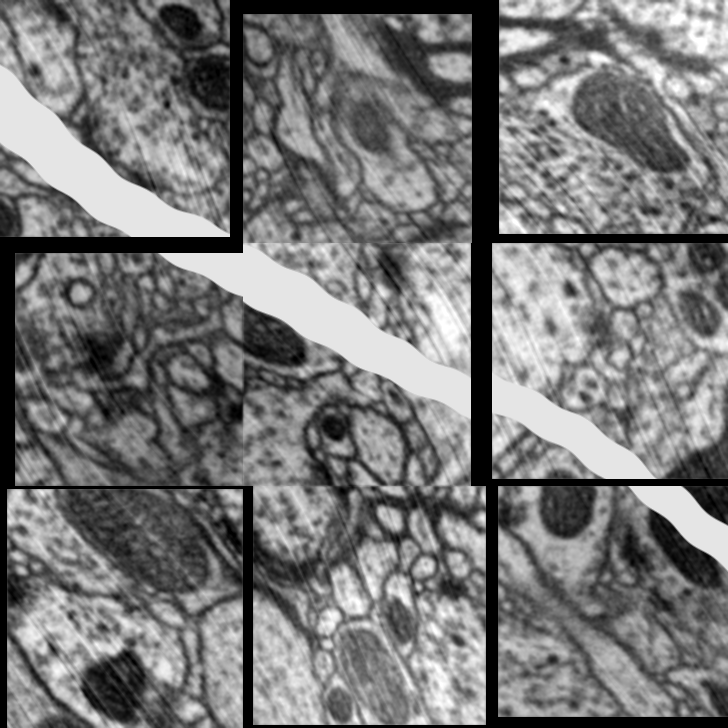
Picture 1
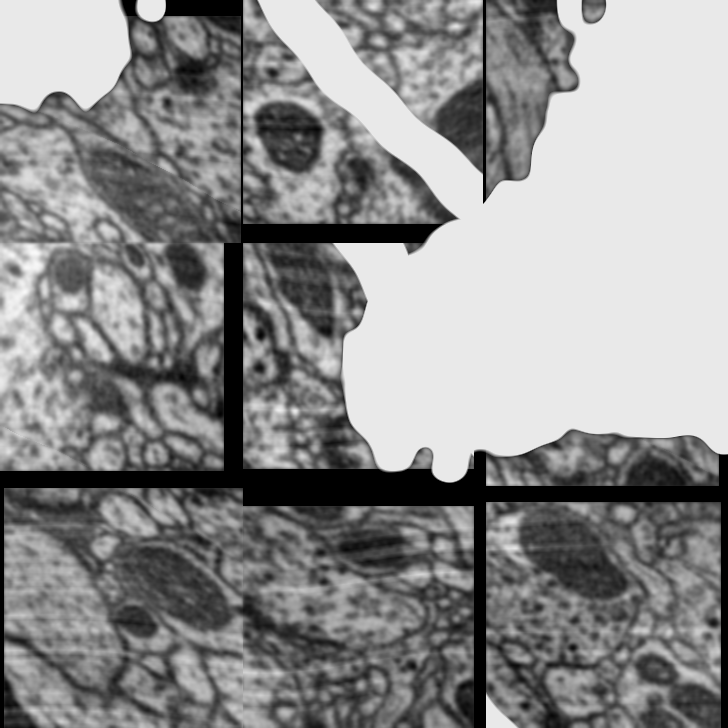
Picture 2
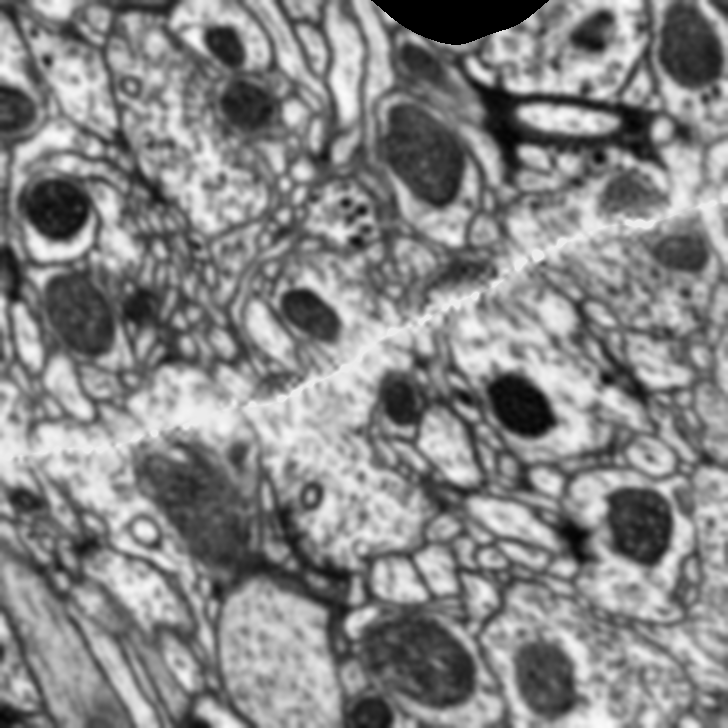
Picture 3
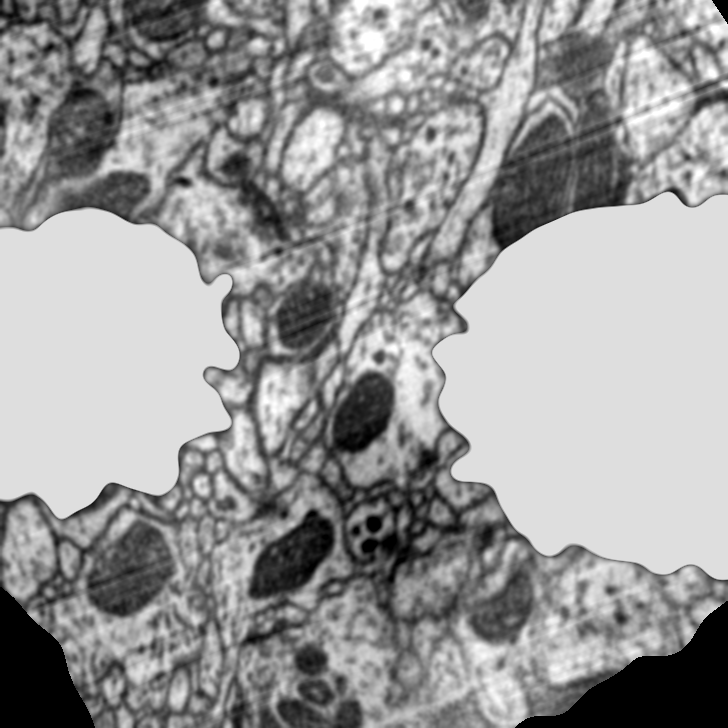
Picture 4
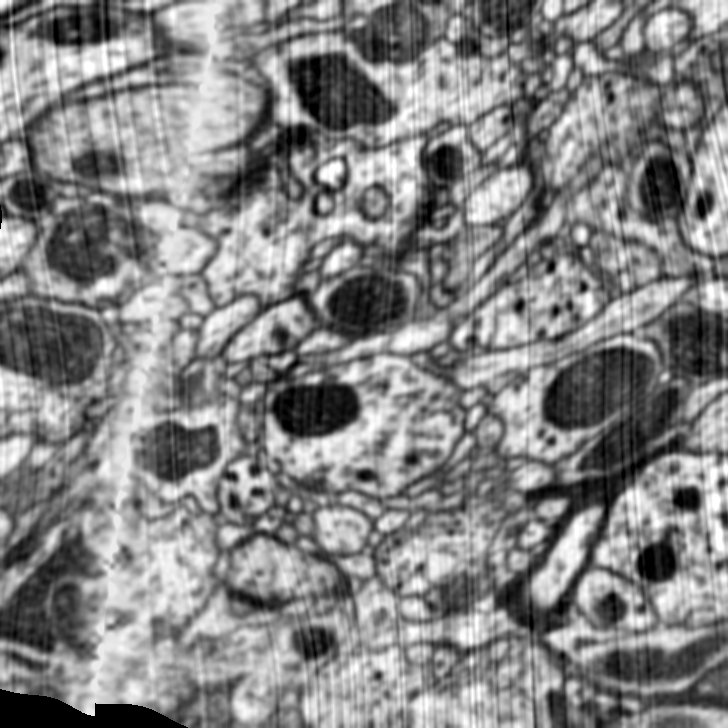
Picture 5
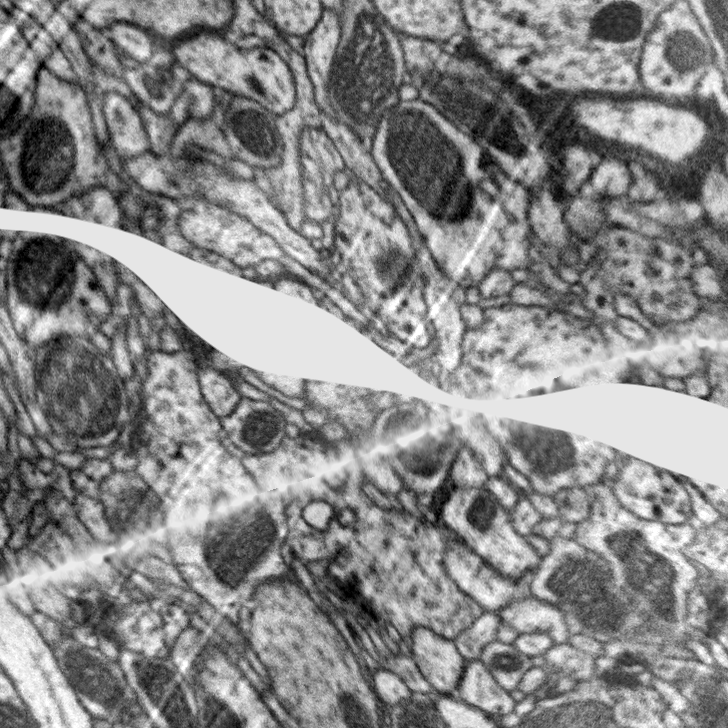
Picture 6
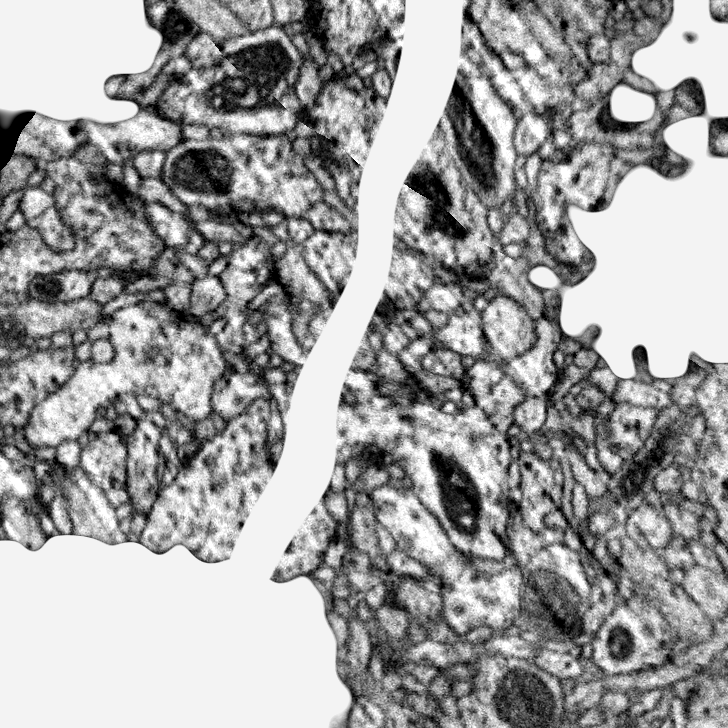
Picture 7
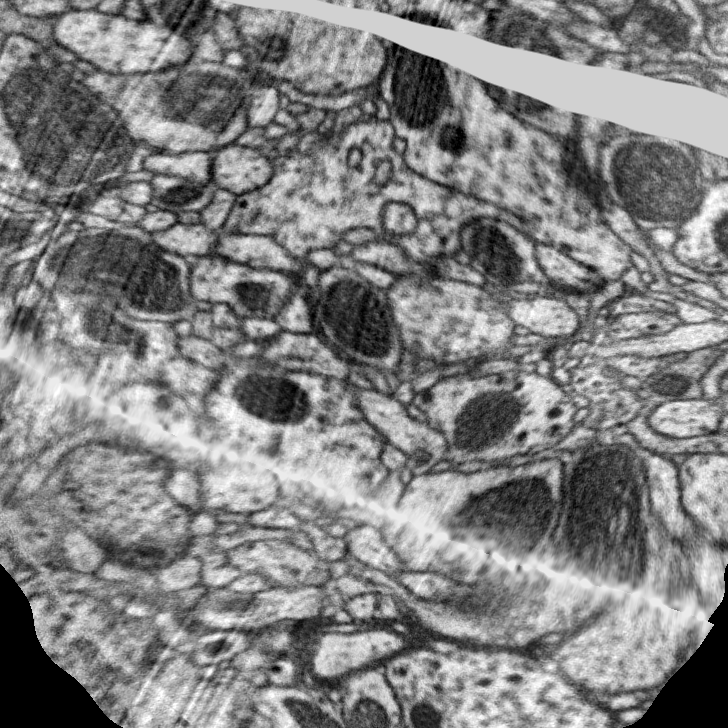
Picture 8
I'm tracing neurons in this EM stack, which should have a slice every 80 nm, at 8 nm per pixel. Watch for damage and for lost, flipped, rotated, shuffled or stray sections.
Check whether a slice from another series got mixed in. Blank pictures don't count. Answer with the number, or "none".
7

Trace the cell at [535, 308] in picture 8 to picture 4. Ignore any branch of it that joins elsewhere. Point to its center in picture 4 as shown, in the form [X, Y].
[308, 157]

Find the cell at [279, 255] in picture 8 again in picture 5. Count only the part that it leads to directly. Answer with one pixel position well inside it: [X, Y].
[220, 326]

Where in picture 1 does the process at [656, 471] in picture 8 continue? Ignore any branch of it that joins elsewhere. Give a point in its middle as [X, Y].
[259, 47]

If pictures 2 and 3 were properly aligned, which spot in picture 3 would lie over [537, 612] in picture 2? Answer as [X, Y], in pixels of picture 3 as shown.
[615, 271]

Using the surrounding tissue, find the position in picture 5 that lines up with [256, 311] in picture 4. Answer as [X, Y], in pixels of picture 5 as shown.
[342, 261]

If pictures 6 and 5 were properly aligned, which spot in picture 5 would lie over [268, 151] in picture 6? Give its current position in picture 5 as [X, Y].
[644, 194]

